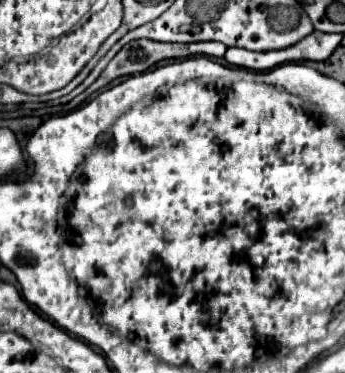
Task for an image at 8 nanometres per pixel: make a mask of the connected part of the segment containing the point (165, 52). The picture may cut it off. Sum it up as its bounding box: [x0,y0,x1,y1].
[65,40,227,112]

